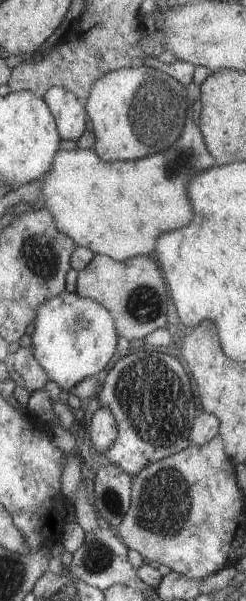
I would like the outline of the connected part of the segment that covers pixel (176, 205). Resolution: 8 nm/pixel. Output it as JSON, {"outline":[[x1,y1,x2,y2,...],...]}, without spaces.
{"outline":[[189,117,185,119,183,129,181,129,181,135,179,139,177,139,177,143,173,143,173,147,167,147,167,149,159,151,159,153,149,154,133,161,117,160,106,162,96,154,94,149,61,149,61,151,57,151,56,159,52,162,52,170,49,171,48,174,45,174,45,179,41,181,40,197,43,199,43,203,45,203,44,207,47,207,47,209,53,213,56,227,61,232,68,236,69,239,74,240,77,246,89,249,93,254,106,255,117,261,125,261,125,259,140,255,152,255,156,249,156,245,153,245,153,243,155,243,155,237,157,237,161,231,169,231,169,229,183,227,183,225,187,225,189,219,191,219,191,209,189,209,189,203,187,203,187,199,185,199,185,183,187,183,199,169,207,169,207,167,213,165,213,159,211,159,211,155,207,153,203,141,201,141,201,135,202,132,200,128,198,125,195,125,191,117]]}

